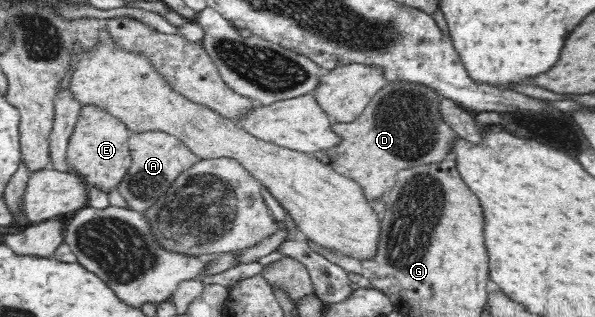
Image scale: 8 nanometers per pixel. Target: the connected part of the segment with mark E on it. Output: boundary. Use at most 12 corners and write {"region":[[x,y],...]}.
{"region":[[82,105],[66,148],[73,175],[114,192],[133,161],[130,134]]}

